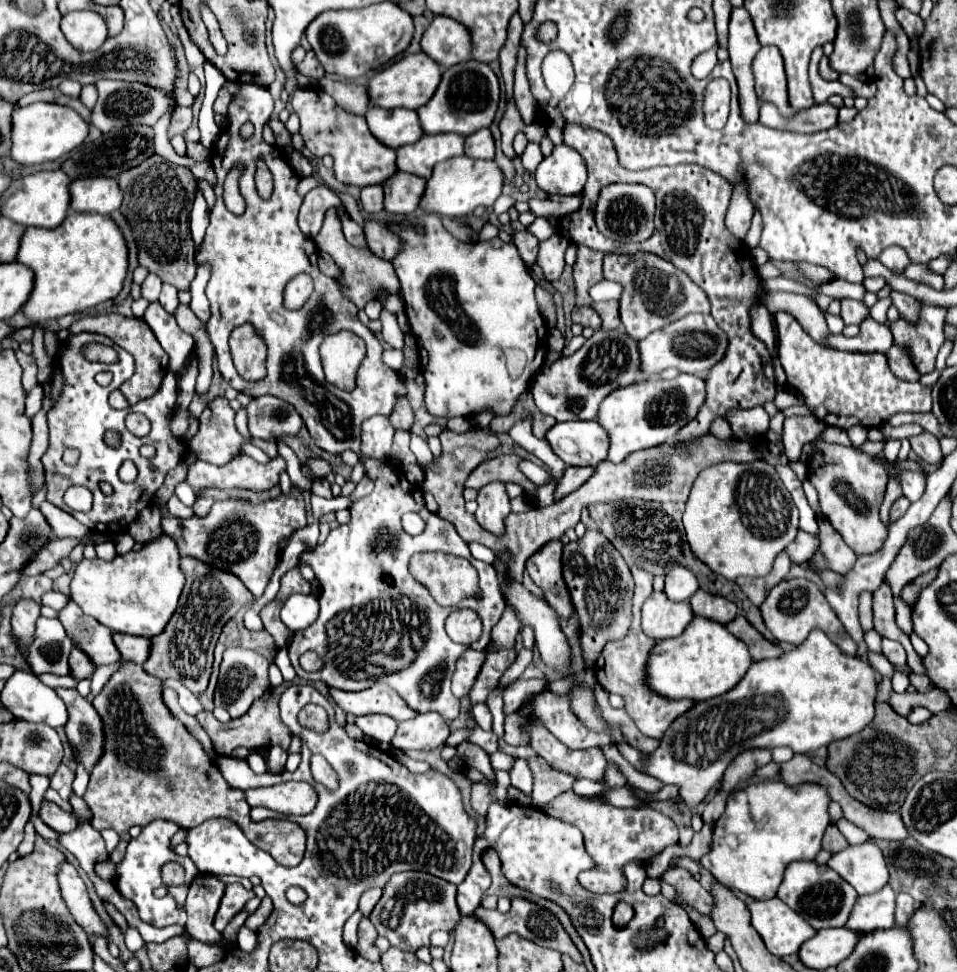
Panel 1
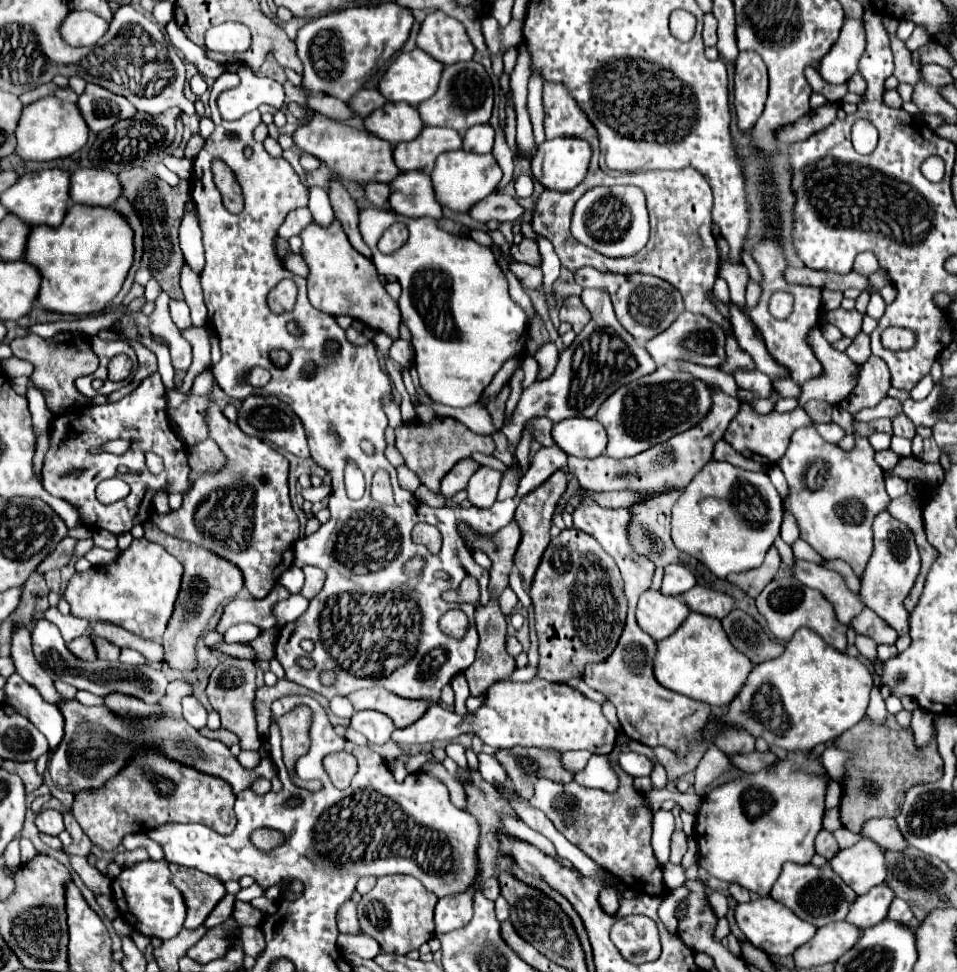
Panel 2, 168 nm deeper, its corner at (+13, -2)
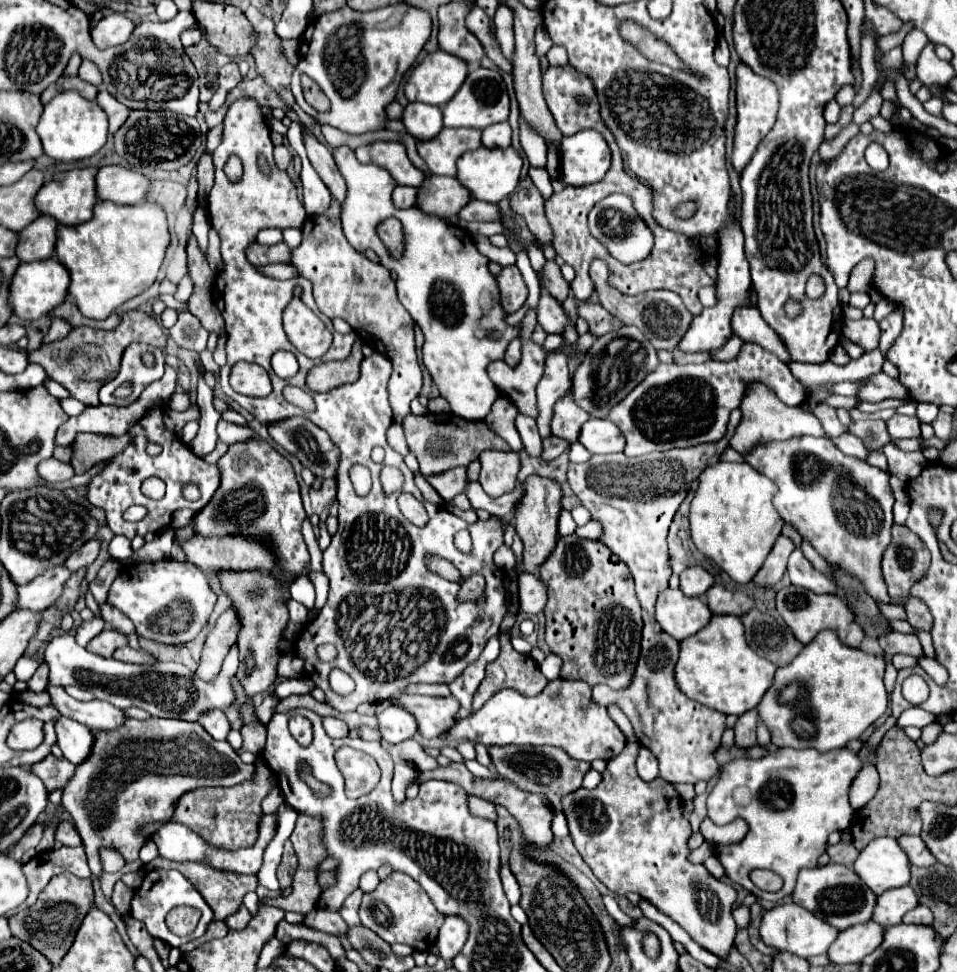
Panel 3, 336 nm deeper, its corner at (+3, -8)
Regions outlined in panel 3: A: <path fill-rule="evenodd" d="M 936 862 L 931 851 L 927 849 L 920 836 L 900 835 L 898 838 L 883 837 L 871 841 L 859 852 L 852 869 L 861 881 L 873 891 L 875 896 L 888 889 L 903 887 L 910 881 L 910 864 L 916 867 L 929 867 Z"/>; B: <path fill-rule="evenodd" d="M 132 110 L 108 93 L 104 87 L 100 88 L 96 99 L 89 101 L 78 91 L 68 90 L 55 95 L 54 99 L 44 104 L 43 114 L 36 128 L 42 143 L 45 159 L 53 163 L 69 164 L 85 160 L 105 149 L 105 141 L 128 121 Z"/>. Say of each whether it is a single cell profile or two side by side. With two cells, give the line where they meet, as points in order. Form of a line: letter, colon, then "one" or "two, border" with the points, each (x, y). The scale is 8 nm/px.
A: two, border (896, 838), (896, 843), (910, 863)
B: two, border (95, 100), (96, 104), (106, 115), (107, 134), (110, 137)

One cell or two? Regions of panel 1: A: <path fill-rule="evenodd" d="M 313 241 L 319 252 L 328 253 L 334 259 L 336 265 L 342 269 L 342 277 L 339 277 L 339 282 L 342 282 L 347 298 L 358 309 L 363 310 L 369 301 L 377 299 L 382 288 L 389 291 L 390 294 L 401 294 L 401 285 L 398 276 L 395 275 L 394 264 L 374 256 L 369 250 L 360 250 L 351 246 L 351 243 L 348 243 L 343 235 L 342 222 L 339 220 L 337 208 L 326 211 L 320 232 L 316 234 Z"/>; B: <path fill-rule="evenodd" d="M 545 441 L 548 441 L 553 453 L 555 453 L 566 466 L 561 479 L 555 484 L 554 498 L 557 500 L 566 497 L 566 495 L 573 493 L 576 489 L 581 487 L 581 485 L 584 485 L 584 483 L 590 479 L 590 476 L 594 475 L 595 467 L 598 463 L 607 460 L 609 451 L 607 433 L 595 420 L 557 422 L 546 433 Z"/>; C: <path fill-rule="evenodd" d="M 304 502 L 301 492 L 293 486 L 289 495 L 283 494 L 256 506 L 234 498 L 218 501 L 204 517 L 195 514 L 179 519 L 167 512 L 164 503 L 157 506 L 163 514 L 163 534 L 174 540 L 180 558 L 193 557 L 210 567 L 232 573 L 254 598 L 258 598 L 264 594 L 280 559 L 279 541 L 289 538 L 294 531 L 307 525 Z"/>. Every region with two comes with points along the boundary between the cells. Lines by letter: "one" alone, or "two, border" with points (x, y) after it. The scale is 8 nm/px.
A: one
B: two, border (566, 467), (568, 465), (591, 465), (594, 467)
C: one

